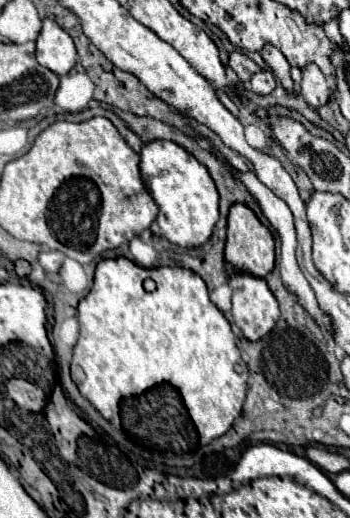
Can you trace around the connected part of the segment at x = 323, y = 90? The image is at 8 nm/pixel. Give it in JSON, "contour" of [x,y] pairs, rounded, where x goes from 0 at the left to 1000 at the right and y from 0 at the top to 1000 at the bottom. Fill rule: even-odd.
{"contour":[[[877,125],[866,133],[860,187],[894,210],[934,203],[946,191],[946,153],[934,153],[900,125]]]}

